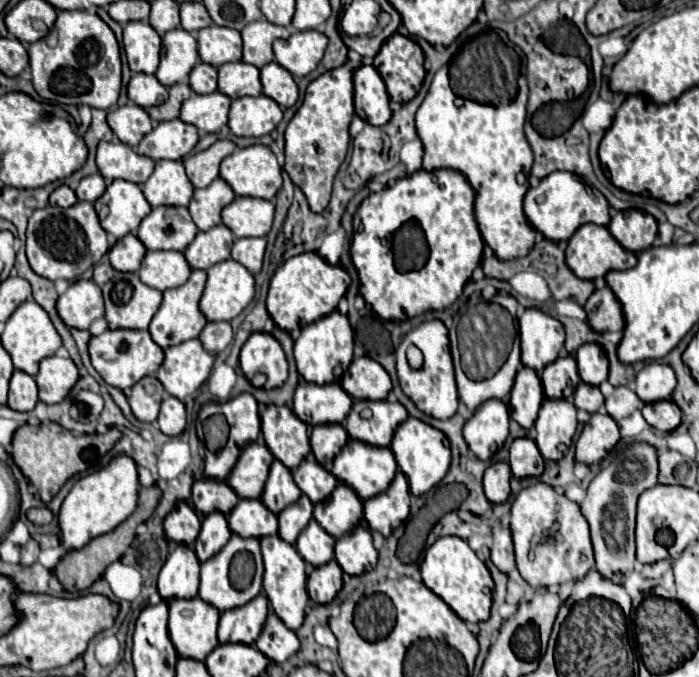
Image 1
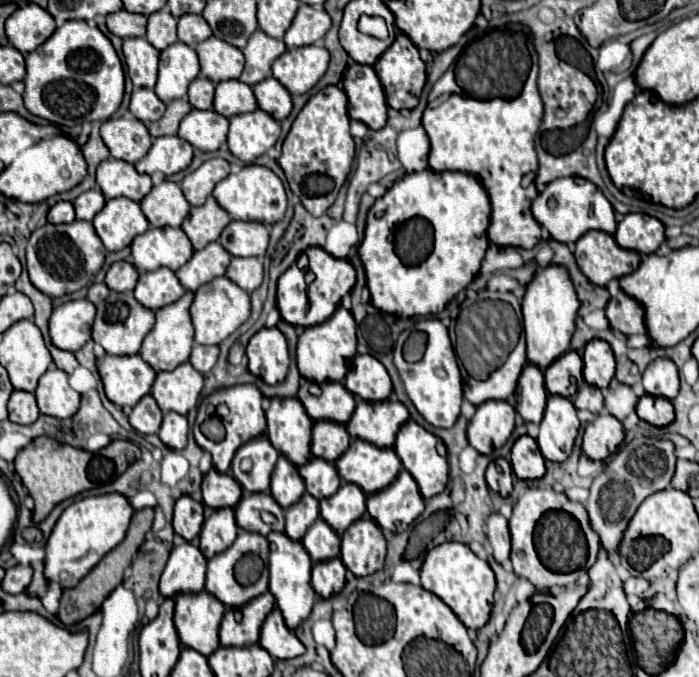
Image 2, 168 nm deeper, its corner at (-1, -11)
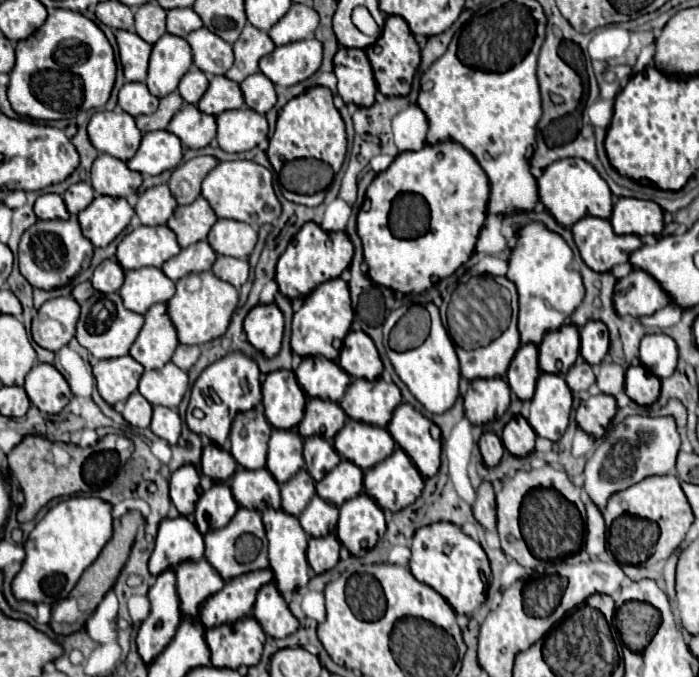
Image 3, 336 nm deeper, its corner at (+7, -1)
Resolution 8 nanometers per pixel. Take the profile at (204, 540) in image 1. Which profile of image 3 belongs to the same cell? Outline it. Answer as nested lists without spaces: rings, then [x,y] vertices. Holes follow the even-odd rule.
[[[214,484],[210,490],[202,494],[194,510],[194,522],[200,534],[224,528],[232,516],[236,514],[238,506],[232,498],[228,484]]]

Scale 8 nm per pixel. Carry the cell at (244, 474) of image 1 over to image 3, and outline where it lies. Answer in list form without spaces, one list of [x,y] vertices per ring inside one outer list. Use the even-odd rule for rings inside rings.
[[[260,408],[240,412],[230,430],[230,454],[246,470],[260,470],[266,462],[266,448],[272,428]]]

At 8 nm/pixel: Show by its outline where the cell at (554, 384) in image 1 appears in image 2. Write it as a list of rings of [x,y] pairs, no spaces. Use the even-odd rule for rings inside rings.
[[[576,350],[564,352],[544,372],[546,390],[550,394],[572,398],[582,382],[582,366],[582,358]]]

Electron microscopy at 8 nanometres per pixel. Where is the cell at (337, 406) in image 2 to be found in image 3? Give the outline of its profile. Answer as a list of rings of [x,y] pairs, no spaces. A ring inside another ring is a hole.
[[[304,358],[296,370],[296,380],[310,398],[340,402],[348,388],[350,376],[340,370],[336,362],[324,358]]]

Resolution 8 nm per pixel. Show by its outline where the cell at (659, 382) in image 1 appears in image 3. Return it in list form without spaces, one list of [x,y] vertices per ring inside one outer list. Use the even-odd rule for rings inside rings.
[[[648,334],[640,344],[640,364],[660,380],[672,376],[678,362],[676,342],[666,334]]]

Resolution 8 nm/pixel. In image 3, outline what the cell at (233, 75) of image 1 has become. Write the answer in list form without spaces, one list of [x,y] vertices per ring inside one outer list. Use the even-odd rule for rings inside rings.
[[[214,76],[210,80],[206,94],[198,102],[198,108],[212,116],[218,116],[224,110],[234,110],[242,106],[244,106],[244,96],[240,86],[226,76]]]

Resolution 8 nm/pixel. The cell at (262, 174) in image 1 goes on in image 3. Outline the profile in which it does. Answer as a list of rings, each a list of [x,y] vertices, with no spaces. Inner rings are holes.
[[[234,160],[234,162],[220,162],[214,170],[208,172],[208,176],[202,182],[202,196],[210,202],[212,210],[218,214],[218,218],[230,218],[246,222],[254,228],[262,224],[272,224],[282,208],[274,194],[272,186],[272,174],[268,168],[250,162],[250,160]]]

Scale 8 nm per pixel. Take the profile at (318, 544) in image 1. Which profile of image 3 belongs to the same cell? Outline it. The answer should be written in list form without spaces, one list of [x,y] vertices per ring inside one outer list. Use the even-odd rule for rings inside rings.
[[[314,496],[306,506],[304,514],[300,514],[300,526],[312,538],[322,538],[336,532],[336,506],[324,502],[320,496]]]

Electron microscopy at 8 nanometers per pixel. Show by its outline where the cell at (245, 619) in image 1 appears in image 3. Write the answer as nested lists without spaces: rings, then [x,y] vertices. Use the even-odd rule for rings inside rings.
[[[268,568],[228,580],[218,594],[210,596],[204,602],[200,610],[202,626],[216,628],[216,626],[232,624],[250,616],[258,590],[268,582],[272,582],[272,570]]]

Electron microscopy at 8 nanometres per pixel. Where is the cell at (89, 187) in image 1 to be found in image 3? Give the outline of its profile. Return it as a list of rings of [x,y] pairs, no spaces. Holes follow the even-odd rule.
[[[78,182],[78,184],[72,184],[66,192],[64,192],[64,202],[66,202],[66,208],[72,216],[76,216],[80,210],[84,210],[92,198],[94,198],[94,188],[86,182]]]

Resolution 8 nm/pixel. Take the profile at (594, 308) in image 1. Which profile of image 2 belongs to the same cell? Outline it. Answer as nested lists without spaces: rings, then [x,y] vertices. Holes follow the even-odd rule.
[[[618,292],[618,296],[608,302],[606,316],[612,330],[620,330],[624,334],[646,334],[644,308],[640,308],[640,304],[636,304],[636,300],[626,292]]]

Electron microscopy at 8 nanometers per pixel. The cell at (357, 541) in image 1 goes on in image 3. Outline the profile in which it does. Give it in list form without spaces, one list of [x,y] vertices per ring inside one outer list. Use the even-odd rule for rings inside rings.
[[[364,492],[340,506],[336,536],[352,556],[364,556],[386,532],[386,522],[380,506]]]

